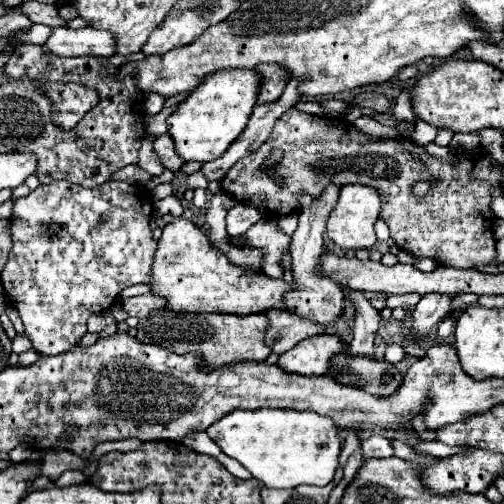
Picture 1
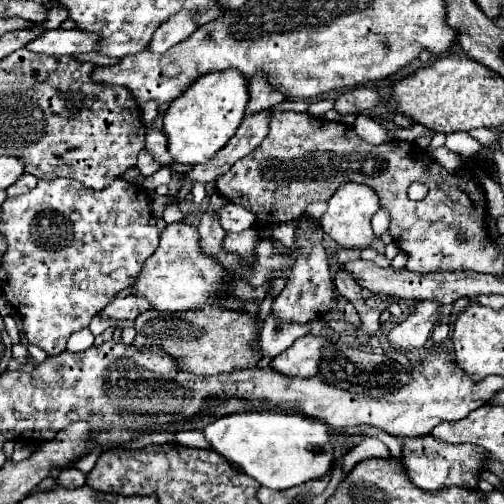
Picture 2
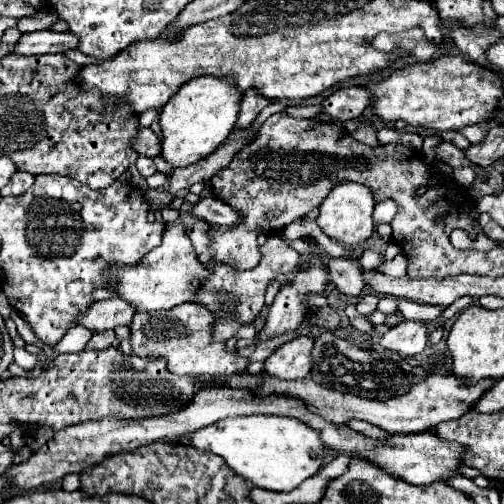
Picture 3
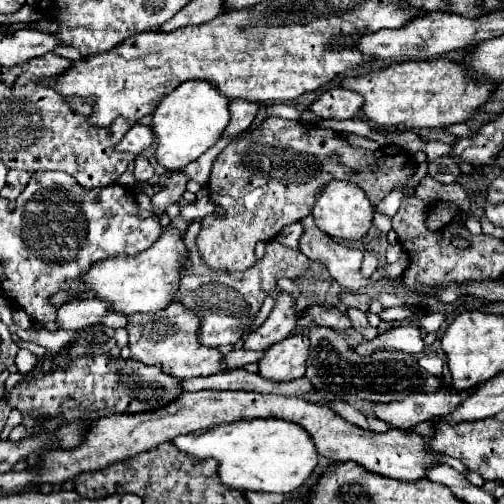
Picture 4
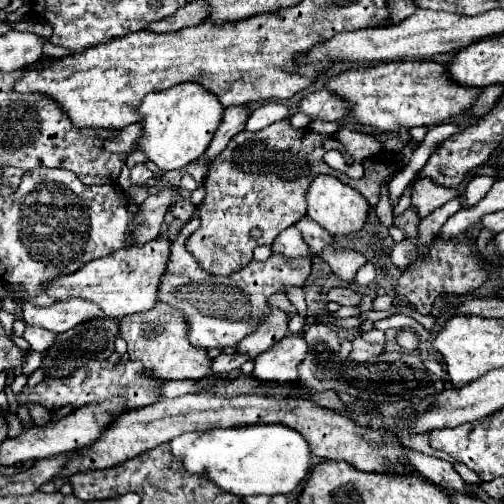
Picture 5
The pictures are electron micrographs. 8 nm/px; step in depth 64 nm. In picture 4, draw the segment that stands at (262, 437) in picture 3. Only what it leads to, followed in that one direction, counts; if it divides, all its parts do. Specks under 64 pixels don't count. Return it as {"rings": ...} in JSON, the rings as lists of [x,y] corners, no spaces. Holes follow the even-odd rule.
{"rings":[[[276,418],[242,420],[240,424],[220,424],[220,426],[212,428],[212,430],[206,430],[206,432],[182,434],[182,436],[174,438],[172,444],[180,452],[190,456],[194,462],[202,462],[202,460],[214,458],[218,462],[220,482],[226,488],[242,490],[242,492],[288,494],[288,492],[292,492],[296,488],[300,488],[304,484],[304,480],[312,474],[316,464],[318,464],[318,454],[316,454],[316,448],[312,444],[308,432],[304,432],[304,428],[300,428],[298,424],[292,424],[292,422],[286,422],[286,420],[276,420]]]}

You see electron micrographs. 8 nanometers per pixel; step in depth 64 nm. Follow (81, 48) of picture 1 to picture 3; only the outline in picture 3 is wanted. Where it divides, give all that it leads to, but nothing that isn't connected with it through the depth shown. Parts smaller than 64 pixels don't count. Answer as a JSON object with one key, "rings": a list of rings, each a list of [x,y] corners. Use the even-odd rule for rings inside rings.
{"rings":[[[40,30],[40,32],[22,34],[22,38],[14,46],[12,54],[16,54],[16,56],[38,56],[38,54],[66,52],[70,48],[76,48],[76,36],[72,36],[70,32]]]}

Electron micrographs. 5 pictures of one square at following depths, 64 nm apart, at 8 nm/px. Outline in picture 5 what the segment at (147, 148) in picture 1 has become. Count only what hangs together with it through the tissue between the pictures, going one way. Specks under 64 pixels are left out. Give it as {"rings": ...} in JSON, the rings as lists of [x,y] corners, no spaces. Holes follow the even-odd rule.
{"rings":[[[136,164],[136,166],[130,170],[130,182],[132,182],[134,186],[146,184],[150,178],[152,178],[152,172],[150,172],[148,168],[144,168],[144,164]]]}

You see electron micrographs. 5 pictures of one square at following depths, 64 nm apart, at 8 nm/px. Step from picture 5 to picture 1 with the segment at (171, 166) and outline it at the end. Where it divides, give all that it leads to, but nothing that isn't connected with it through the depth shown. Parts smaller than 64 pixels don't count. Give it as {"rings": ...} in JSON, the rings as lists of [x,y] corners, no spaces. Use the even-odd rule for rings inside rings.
{"rings":[[[236,68],[220,70],[206,76],[200,86],[196,86],[188,94],[188,98],[182,100],[166,118],[168,134],[174,140],[176,154],[186,162],[210,162],[222,156],[232,140],[236,140],[236,136],[246,128],[248,116],[252,114],[252,108],[256,104],[258,82],[260,76],[256,72],[244,72]]]}

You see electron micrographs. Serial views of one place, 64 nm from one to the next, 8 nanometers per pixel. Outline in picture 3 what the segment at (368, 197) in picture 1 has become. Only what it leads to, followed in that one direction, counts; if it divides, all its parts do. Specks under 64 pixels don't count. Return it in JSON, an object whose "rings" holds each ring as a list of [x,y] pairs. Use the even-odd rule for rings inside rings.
{"rings":[[[340,182],[330,190],[326,200],[320,204],[316,224],[322,228],[324,234],[328,234],[336,242],[342,242],[348,246],[360,244],[374,232],[374,222],[372,222],[374,206],[376,202],[368,188],[364,188],[358,182]]]}

